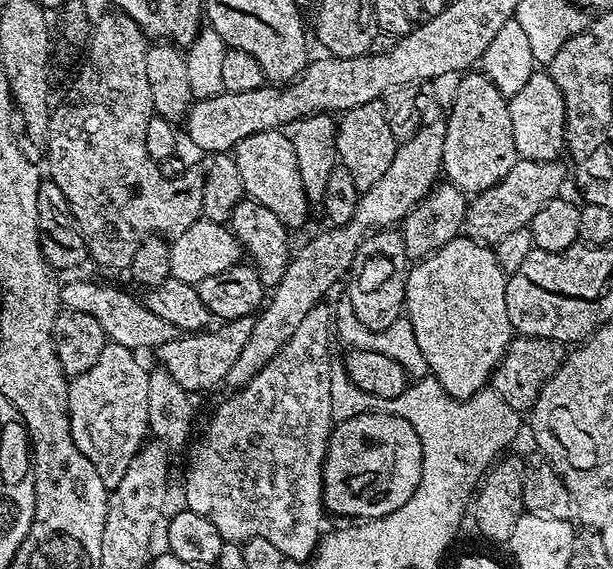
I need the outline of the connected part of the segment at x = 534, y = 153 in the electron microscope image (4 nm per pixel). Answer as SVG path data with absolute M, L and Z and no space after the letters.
M535 72L529 83L510 98L509 104L520 158L525 161L560 160L567 149L567 103L550 72Z

